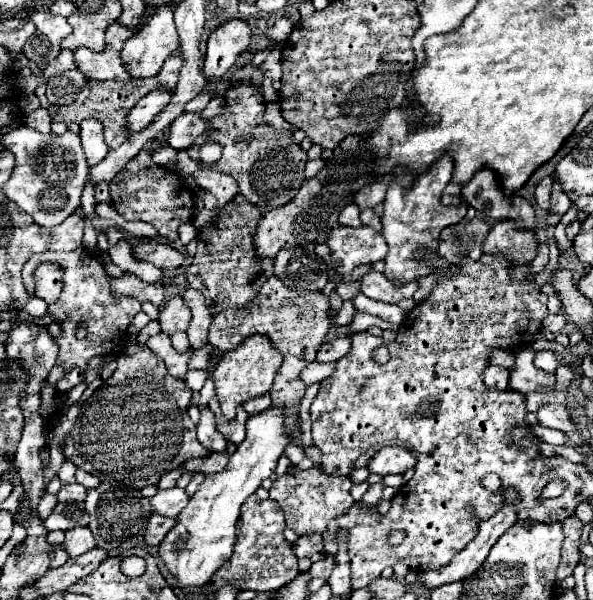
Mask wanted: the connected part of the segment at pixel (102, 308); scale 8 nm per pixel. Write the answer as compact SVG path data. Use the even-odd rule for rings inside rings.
M77 248L75 252L43 252L31 256L23 268L23 284L33 292L33 270L41 262L57 262L65 268L65 288L61 292L61 298L47 308L47 314L63 328L61 338L55 338L59 346L59 356L57 356L57 366L63 366L65 372L79 368L87 370L87 364L93 356L111 356L119 354L123 346L117 346L125 336L127 328L131 326L135 314L141 310L141 302L137 300L111 300L111 288L107 284L107 272L103 264L85 248ZM77 324L87 326L87 338L77 340L75 330Z

